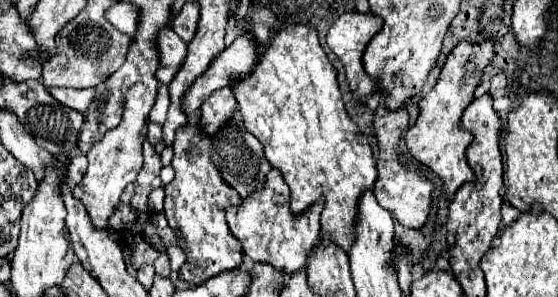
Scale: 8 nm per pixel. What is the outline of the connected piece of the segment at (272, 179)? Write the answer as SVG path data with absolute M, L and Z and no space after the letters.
M272 169L266 177L264 189L258 193L248 195L240 207L226 209L226 221L230 233L242 243L244 255L250 257L254 263L268 263L274 269L292 275L306 267L306 259L314 251L320 233L320 211L322 205L316 203L314 207L306 209L302 215L292 215L290 211L290 191L284 183L278 169Z

